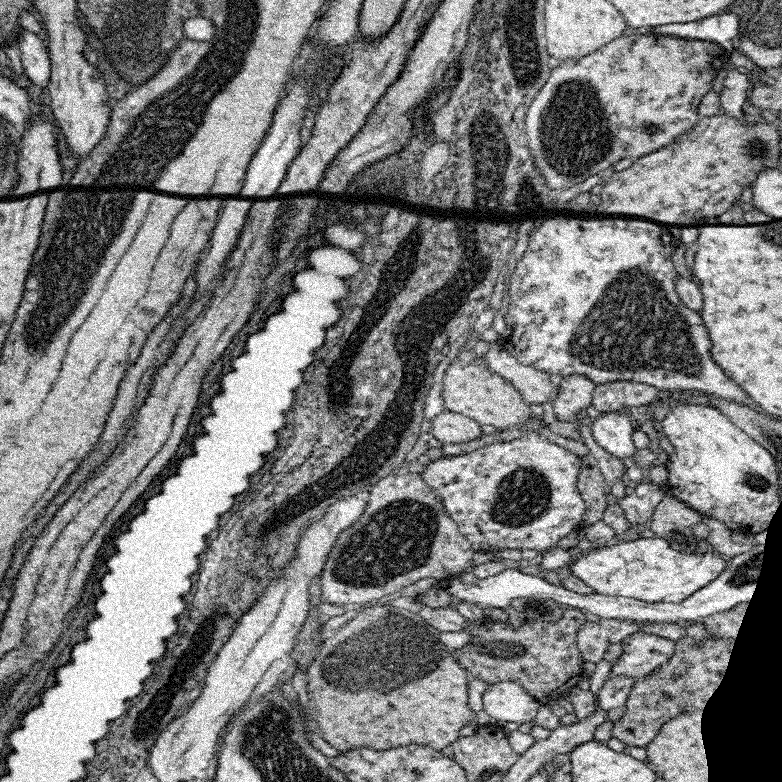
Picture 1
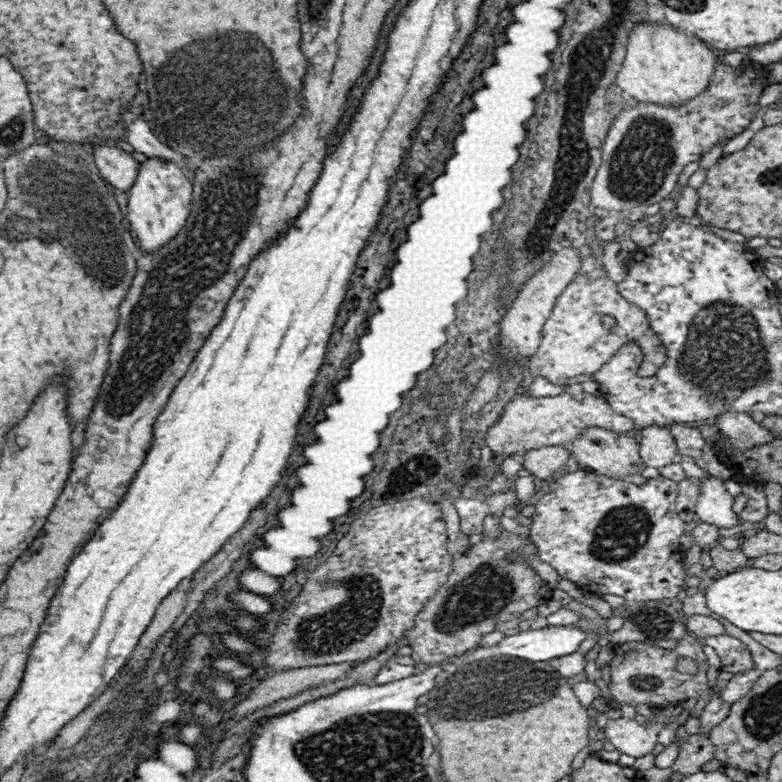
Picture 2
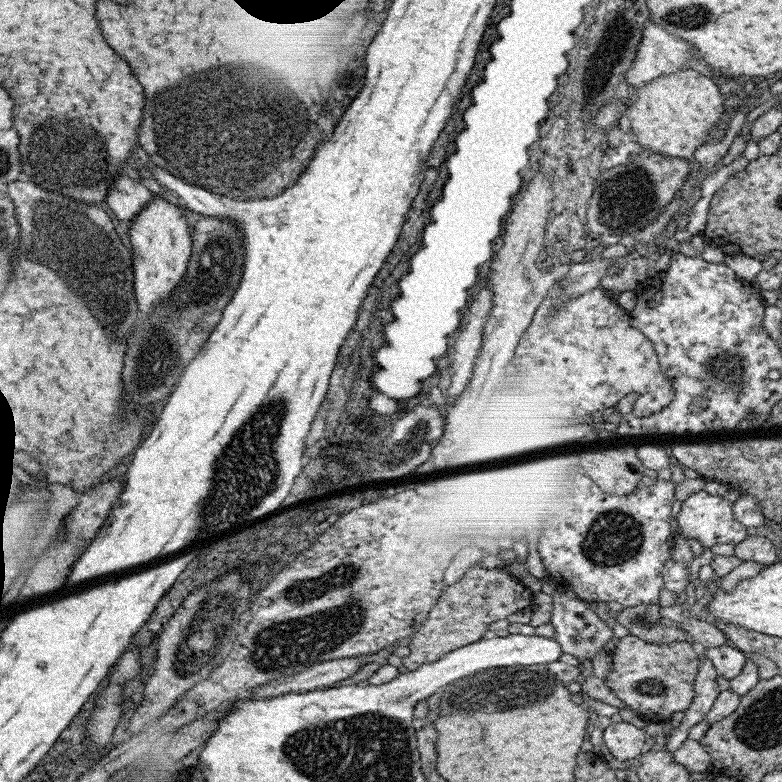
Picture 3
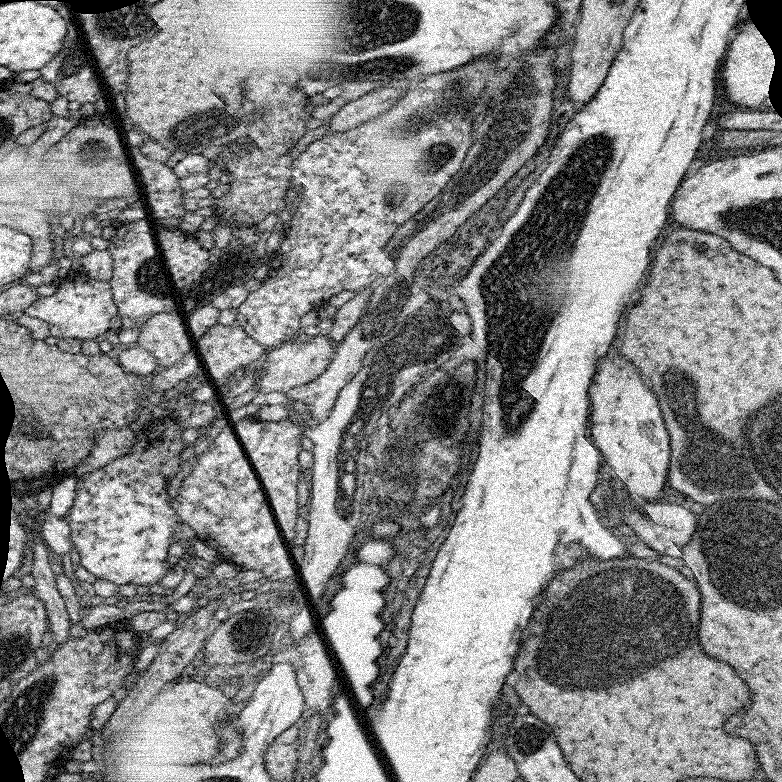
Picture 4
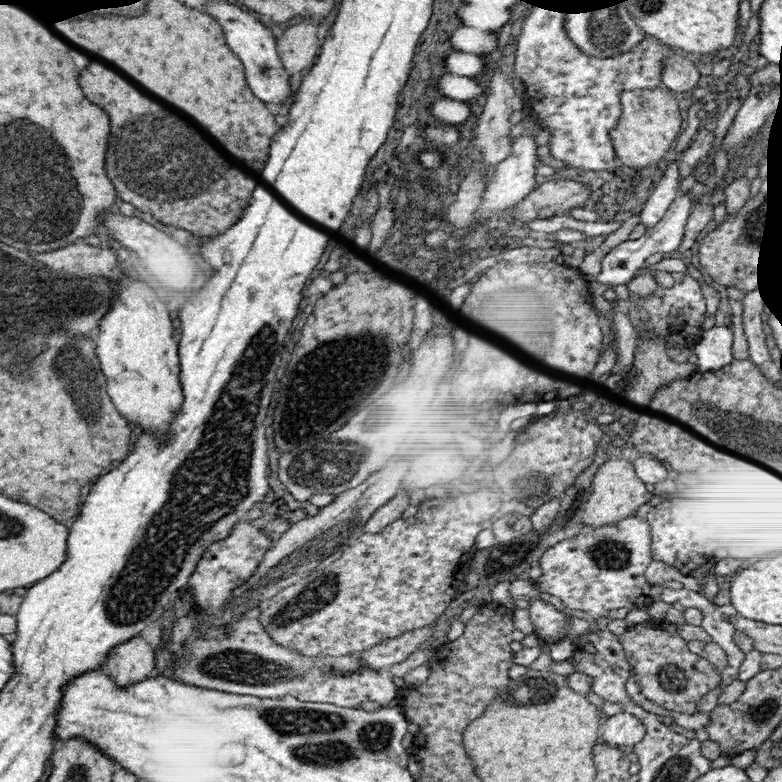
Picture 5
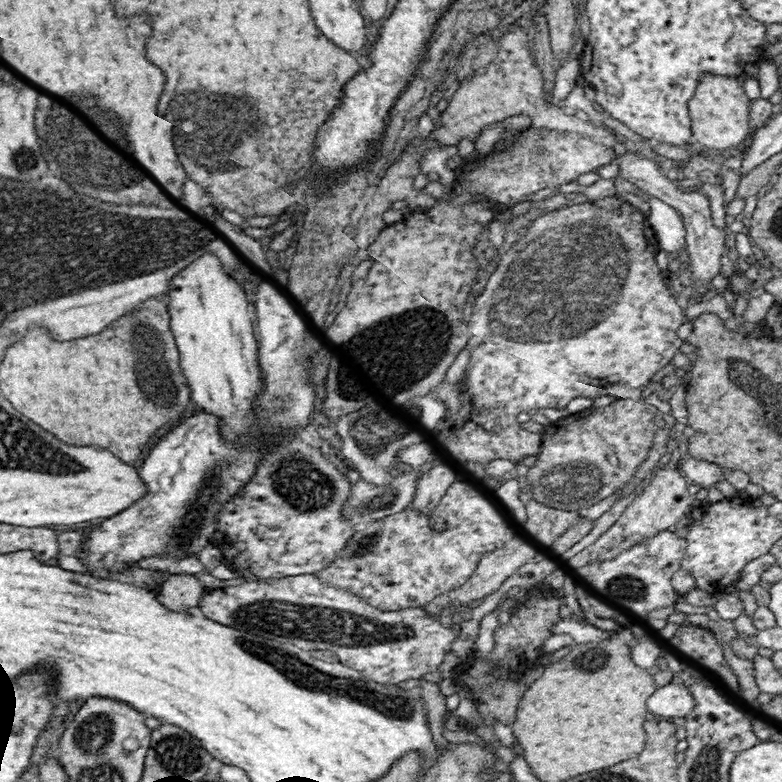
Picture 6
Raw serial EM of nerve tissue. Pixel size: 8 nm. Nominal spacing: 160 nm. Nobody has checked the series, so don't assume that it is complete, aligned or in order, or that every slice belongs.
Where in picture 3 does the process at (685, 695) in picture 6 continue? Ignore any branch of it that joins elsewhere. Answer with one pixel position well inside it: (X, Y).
(624, 741)

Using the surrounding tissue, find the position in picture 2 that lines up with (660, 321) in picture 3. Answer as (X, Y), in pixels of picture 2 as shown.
(665, 290)

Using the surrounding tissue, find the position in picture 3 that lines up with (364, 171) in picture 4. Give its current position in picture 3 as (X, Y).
(370, 597)

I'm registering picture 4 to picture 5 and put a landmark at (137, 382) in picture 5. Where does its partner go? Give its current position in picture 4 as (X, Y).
(613, 371)

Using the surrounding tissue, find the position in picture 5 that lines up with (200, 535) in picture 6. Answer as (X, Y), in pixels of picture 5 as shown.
(153, 591)

